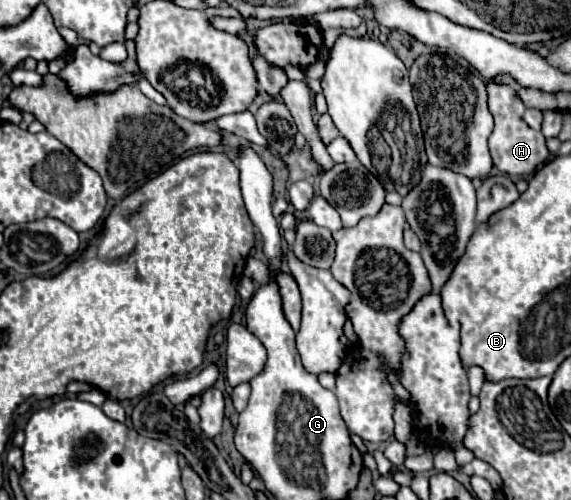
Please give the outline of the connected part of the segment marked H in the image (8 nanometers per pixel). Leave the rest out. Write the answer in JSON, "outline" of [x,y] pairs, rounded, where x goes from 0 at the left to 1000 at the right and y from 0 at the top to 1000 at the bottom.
{"outline":[[[858,164],[855,168],[855,208],[858,208],[858,224],[865,232],[865,260],[855,280],[865,332],[897,356],[914,356],[914,352],[935,344],[946,328],[953,328],[960,320],[963,304],[956,296],[956,280],[953,280],[949,264],[939,264],[939,260],[925,256],[921,244],[914,244],[914,228],[921,216],[911,204],[911,196],[904,196],[904,184],[893,172],[869,172],[865,164]]]}

